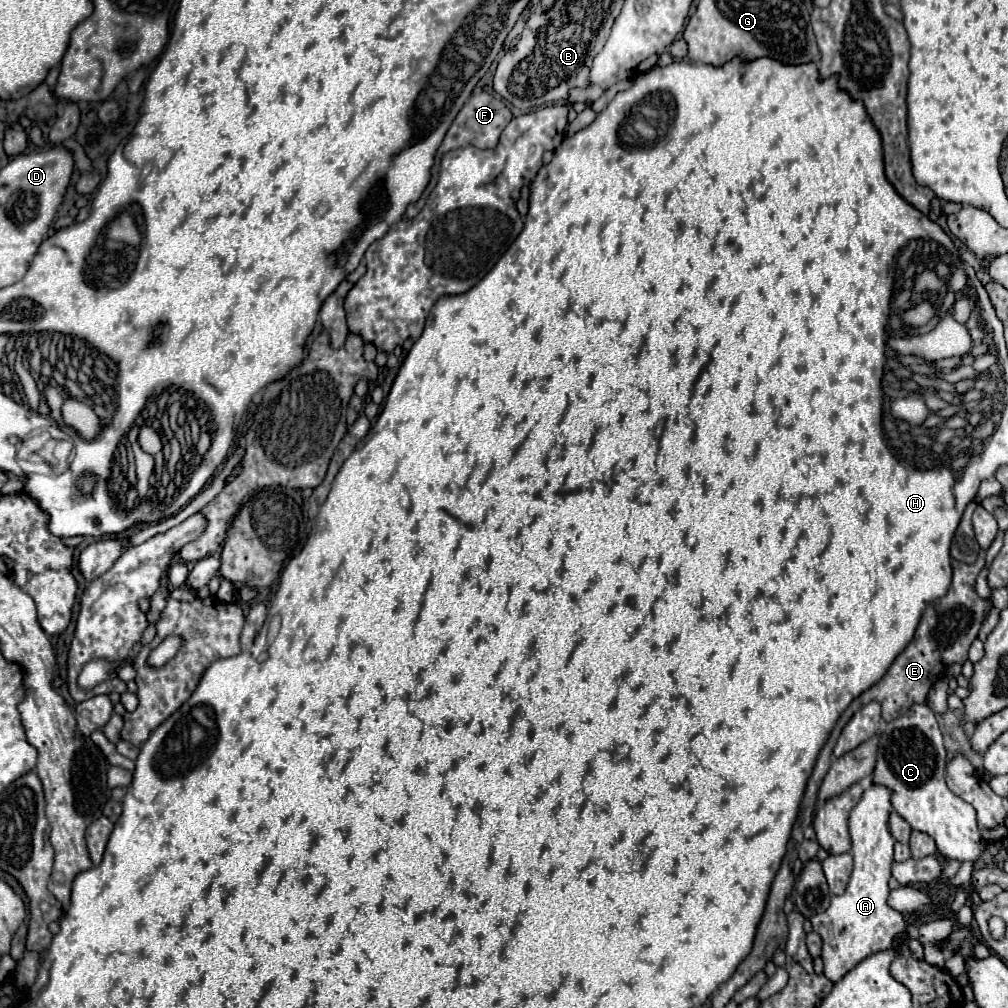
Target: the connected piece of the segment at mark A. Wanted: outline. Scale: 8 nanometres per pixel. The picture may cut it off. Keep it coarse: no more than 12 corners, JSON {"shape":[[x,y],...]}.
{"shape":[[871,785],[849,817],[843,895],[811,917],[837,983],[907,933],[887,905],[889,793]]}

